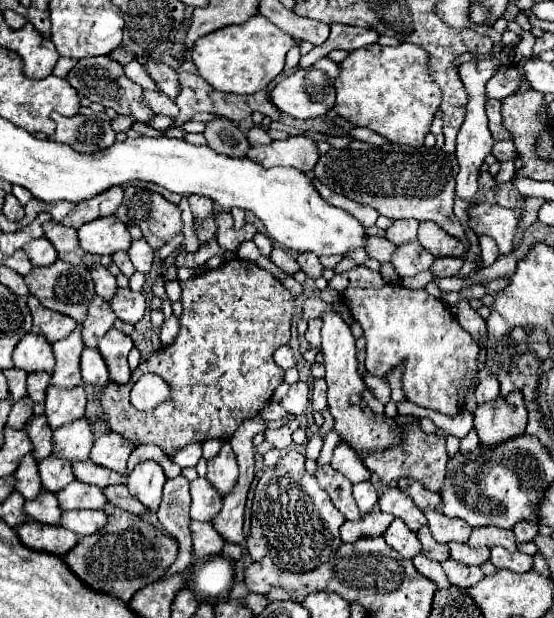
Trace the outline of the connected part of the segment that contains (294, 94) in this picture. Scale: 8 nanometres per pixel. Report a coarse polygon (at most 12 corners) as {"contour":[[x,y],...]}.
{"contour":[[328,57],[284,77],[272,103],[298,119],[334,105],[340,67]]}

